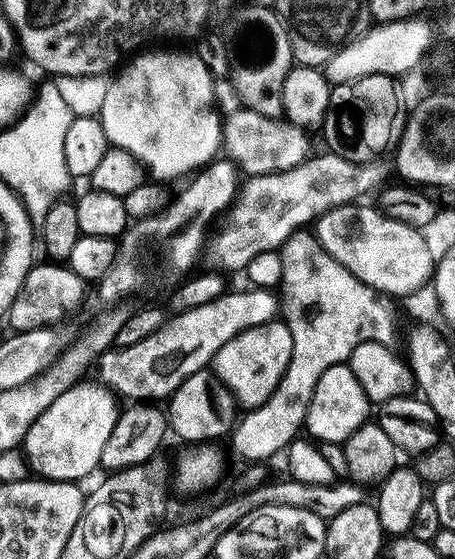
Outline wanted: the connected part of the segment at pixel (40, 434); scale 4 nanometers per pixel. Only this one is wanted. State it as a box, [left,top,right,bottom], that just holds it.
[22,380,118,482]

